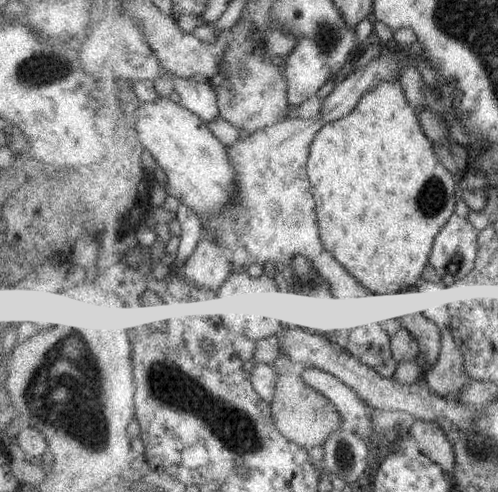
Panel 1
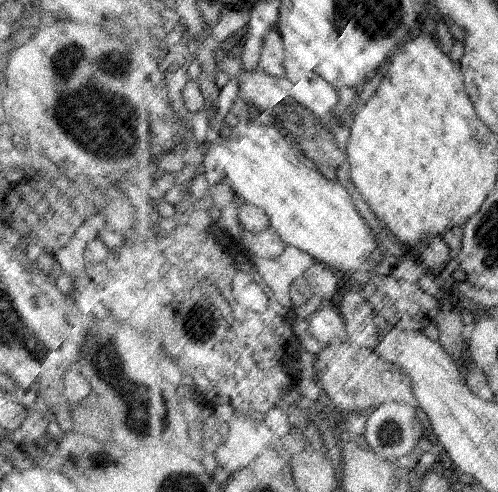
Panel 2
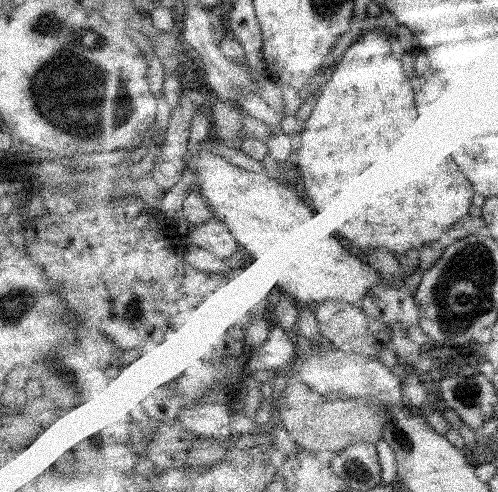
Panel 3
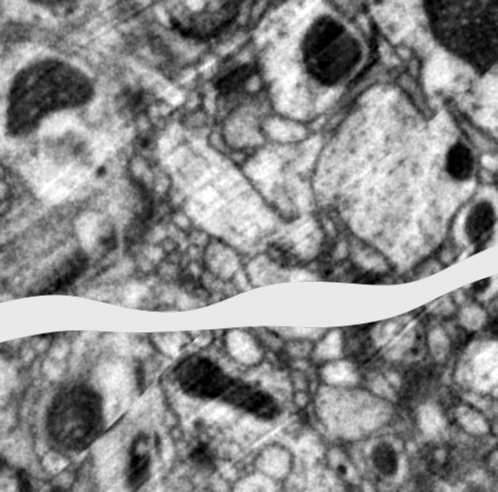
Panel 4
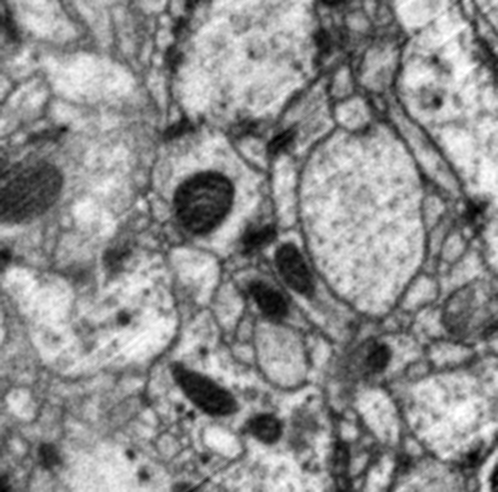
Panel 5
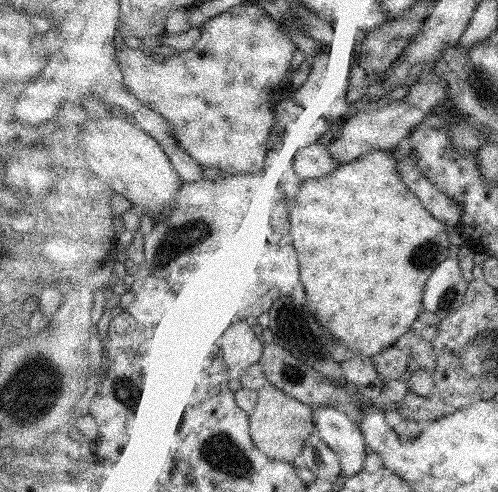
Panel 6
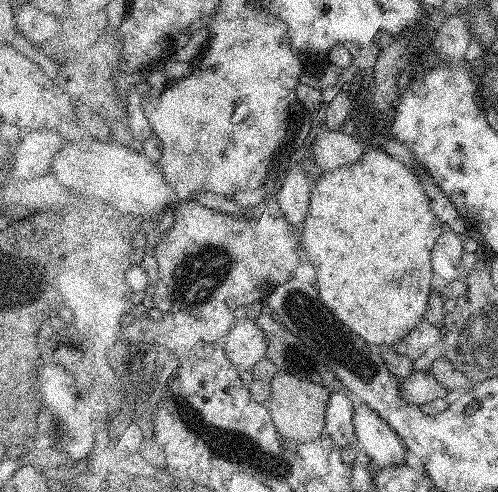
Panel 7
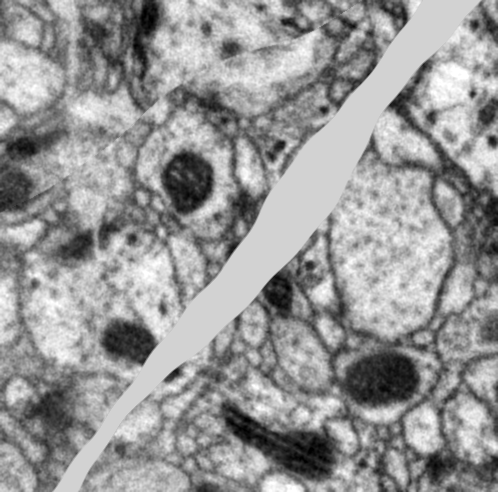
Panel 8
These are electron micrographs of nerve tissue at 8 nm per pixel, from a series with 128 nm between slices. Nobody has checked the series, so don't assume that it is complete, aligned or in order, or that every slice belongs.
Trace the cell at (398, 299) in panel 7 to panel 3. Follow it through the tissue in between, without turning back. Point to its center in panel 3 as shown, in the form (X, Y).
(364, 157)

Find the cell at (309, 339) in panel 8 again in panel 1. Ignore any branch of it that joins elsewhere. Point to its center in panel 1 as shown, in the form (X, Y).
(305, 415)

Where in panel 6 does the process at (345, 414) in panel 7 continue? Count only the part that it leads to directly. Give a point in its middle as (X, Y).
(316, 455)

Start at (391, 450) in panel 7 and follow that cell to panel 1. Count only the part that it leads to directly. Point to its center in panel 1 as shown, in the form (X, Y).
(357, 415)

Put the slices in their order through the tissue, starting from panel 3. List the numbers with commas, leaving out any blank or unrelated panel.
3, 2, 4, 1, 6, 7, 5, 8

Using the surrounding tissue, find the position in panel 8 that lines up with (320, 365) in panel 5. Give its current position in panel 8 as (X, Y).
(348, 374)

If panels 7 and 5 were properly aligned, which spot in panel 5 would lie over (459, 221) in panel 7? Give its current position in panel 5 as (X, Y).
(452, 183)

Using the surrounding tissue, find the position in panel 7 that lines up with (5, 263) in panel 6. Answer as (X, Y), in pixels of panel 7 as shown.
(17, 298)

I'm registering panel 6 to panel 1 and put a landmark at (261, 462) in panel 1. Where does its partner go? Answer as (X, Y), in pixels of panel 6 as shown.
(240, 475)

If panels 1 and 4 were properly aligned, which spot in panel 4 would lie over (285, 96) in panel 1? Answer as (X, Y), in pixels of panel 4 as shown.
(290, 119)

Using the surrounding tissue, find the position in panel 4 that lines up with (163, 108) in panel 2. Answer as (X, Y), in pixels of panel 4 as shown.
(134, 129)

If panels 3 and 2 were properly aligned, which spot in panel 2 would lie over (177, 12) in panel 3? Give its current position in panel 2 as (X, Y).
(201, 30)

